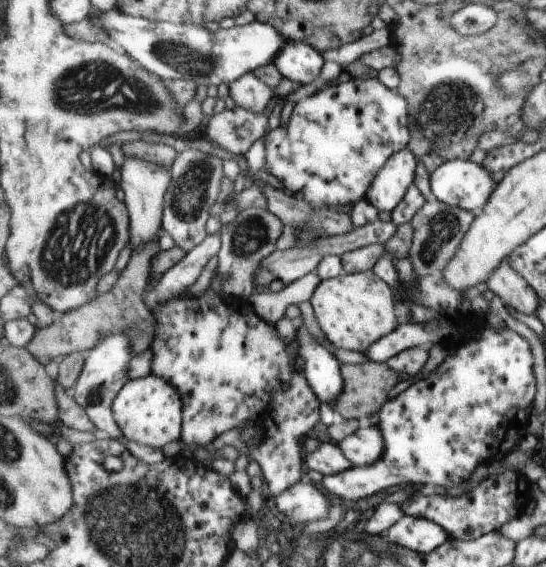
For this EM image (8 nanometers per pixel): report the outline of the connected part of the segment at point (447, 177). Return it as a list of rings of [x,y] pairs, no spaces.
[[[469,158],[440,166],[431,182],[439,199],[474,213],[484,208],[498,185],[483,165]]]

